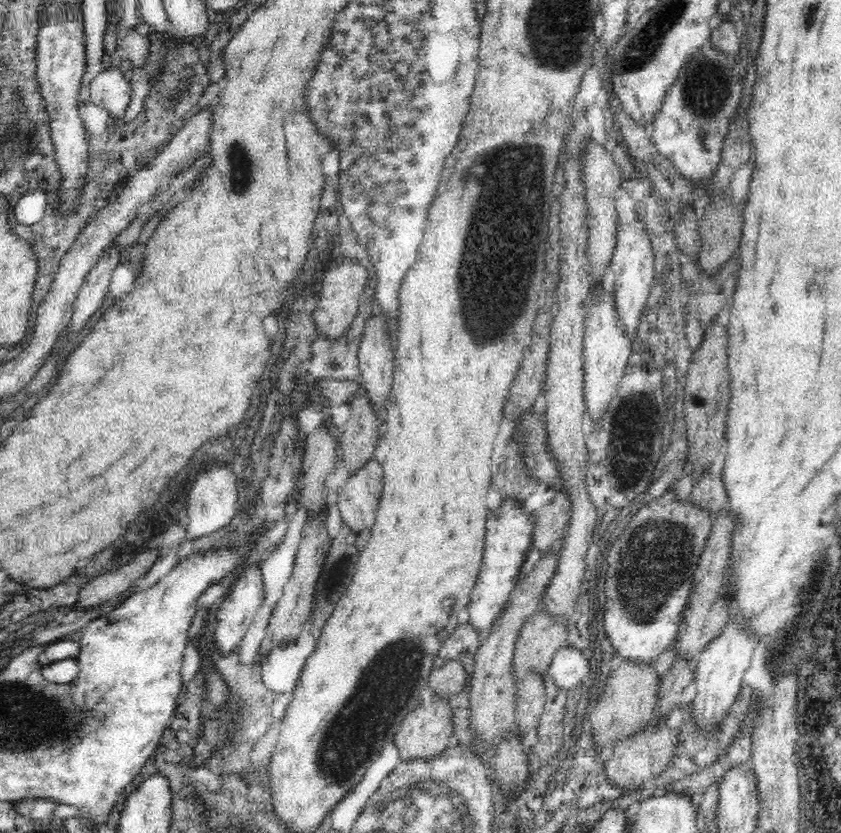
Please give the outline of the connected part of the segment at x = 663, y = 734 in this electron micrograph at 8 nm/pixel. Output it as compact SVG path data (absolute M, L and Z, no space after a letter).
M660 722L658 726L644 726L638 732L620 740L620 744L615 745L613 755L605 766L606 780L614 786L626 788L629 792L639 791L643 784L652 783L664 772L664 768L674 756L676 743L681 734L680 726L679 730L670 730L666 722Z

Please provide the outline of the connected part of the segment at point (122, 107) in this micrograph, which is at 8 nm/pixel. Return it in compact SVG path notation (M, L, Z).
M102 70L92 82L92 102L100 108L106 108L112 118L122 118L130 100L132 100L132 87L128 79L122 76L120 70Z

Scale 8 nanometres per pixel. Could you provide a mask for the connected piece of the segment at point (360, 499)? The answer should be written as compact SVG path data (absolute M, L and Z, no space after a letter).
M375 458L359 467L339 489L337 505L343 524L360 533L373 526L383 489L383 464Z

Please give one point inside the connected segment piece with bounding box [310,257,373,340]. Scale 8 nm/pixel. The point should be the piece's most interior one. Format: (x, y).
(344, 282)

